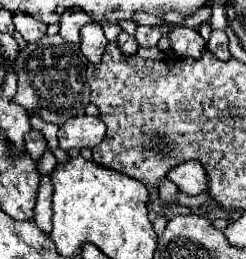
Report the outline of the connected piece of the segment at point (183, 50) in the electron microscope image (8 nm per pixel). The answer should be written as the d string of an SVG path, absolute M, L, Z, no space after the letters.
M177 27L169 33L171 39L171 49L175 55L179 57L191 57L191 59L199 59L201 53L205 51L205 39L199 35L199 31L195 29L187 29L187 27Z

